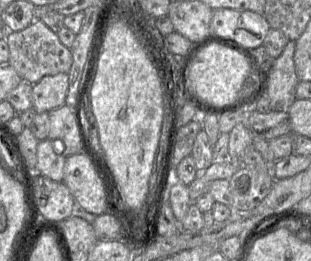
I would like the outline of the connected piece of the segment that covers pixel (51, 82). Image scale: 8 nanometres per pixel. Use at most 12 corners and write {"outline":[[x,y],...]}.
{"outline":[[68,73],[44,76],[33,84],[36,113],[66,102]]}

